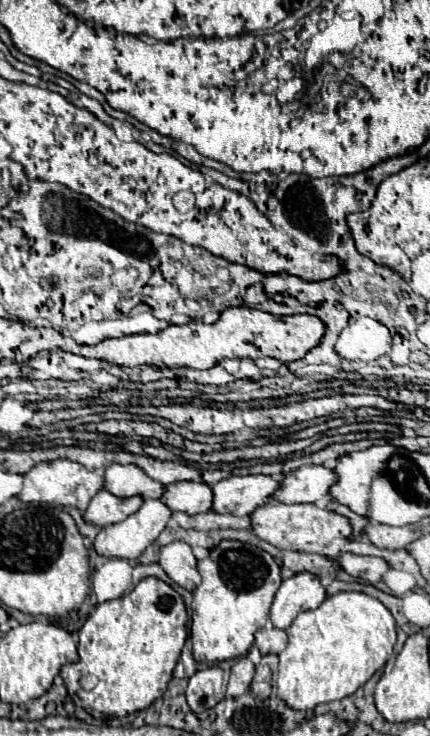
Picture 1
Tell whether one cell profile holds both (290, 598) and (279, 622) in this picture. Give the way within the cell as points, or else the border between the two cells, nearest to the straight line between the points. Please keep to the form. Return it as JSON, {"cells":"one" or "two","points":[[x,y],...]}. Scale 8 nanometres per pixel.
{"cells":"one","points":[[289,610]]}

